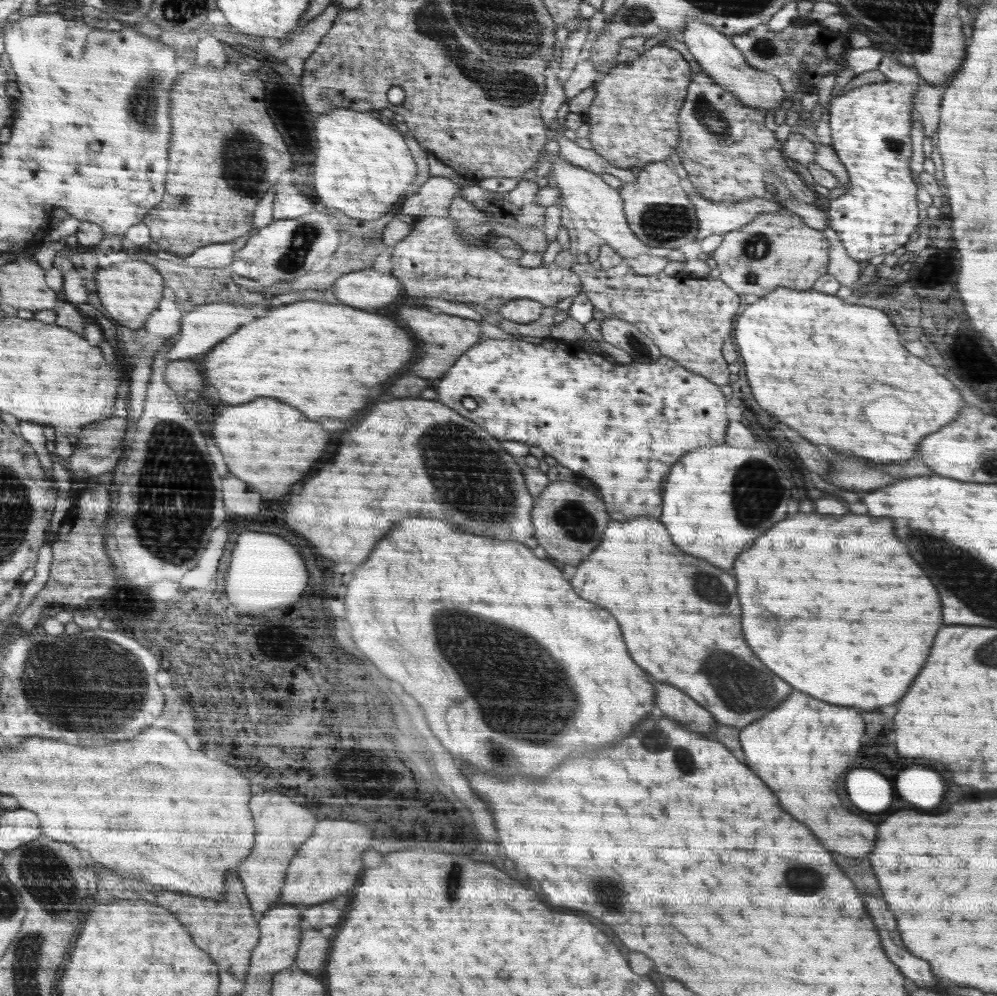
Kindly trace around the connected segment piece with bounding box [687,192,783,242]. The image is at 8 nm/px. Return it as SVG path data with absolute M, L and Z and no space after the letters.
M688 193L691 203L695 206L696 218L699 220L699 234L695 237L700 242L711 235L724 235L739 230L744 225L752 223L756 215L766 212L782 211L783 206L778 201L764 198L750 198L738 202L712 202L702 195Z

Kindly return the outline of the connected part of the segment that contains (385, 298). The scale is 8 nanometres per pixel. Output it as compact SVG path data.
M350 268L335 280L332 290L336 294L334 300L340 300L348 306L370 310L398 302L402 284L392 273L383 274L372 268L361 271Z

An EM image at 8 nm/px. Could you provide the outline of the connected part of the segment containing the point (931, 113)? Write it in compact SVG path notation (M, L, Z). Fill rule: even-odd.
M920 82L920 88L915 92L914 112L923 126L925 136L937 132L940 120L940 102L944 88L934 87L926 82Z

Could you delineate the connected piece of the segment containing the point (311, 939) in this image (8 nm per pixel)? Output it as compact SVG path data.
M306 928L302 932L302 942L299 944L295 963L290 970L294 968L316 974L320 968L326 966L328 948L330 948L330 940L322 932Z

